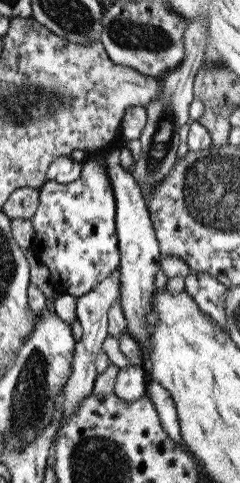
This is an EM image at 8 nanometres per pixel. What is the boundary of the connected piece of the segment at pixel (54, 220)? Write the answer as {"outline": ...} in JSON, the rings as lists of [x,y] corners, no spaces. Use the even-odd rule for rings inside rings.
{"outline":[[[90,154],[81,162],[78,177],[67,183],[47,180],[38,189],[38,206],[31,217],[34,234],[33,248],[36,248],[37,261],[47,267],[50,287],[54,293],[68,293],[73,297],[86,294],[96,283],[105,279],[111,270],[118,267],[119,254],[115,229],[115,202],[111,186],[105,173],[104,156]]]}

